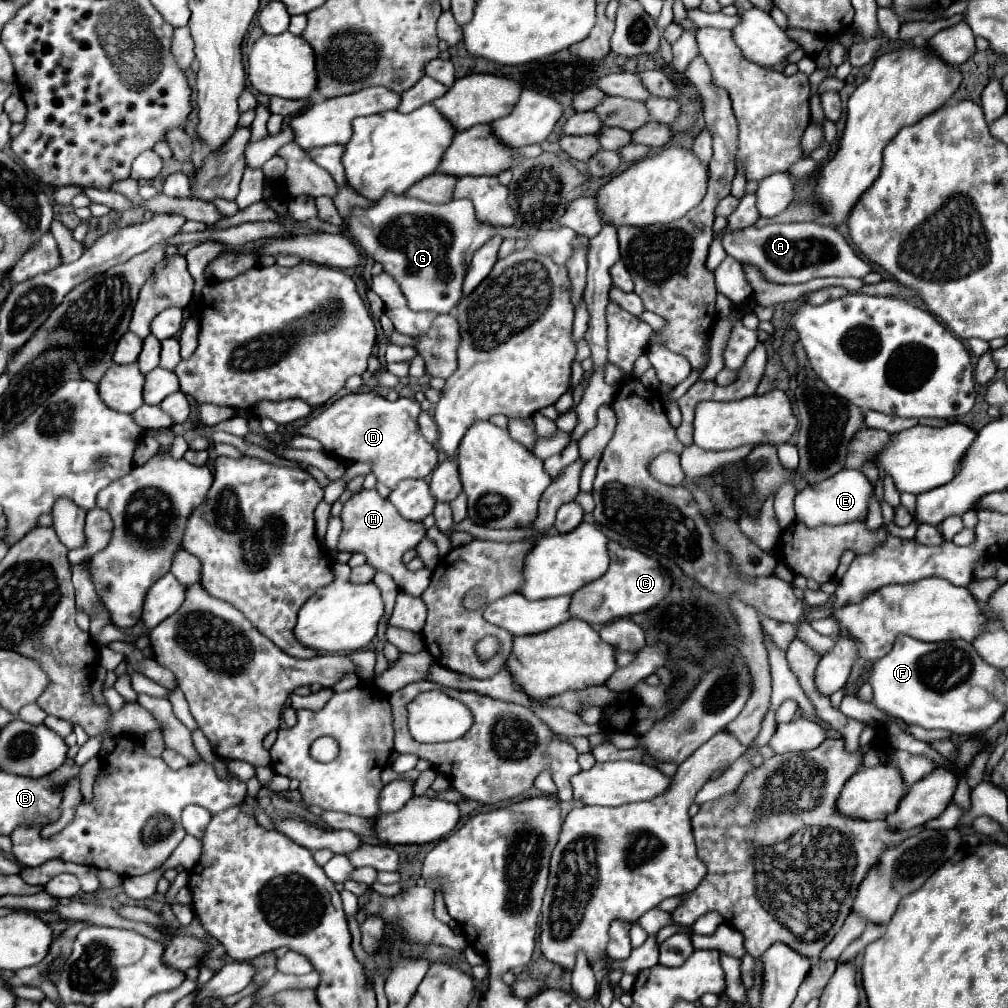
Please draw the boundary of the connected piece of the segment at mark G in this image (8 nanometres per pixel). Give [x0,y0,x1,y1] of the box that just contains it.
[344,192,578,314]

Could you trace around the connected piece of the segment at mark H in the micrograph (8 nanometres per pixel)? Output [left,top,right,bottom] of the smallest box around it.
[337,490,432,596]

